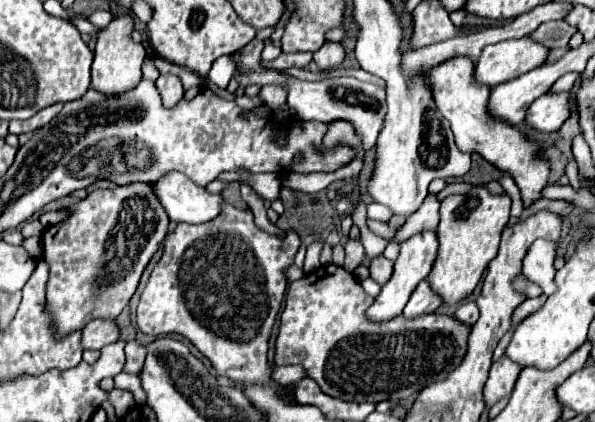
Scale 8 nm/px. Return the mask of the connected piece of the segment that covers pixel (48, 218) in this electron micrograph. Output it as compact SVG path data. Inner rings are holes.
M67 209L65 211L47 211L47 213L43 213L41 215L41 223L47 227L47 225L53 225L53 223L59 223L61 219L65 219L69 213L67 213Z

